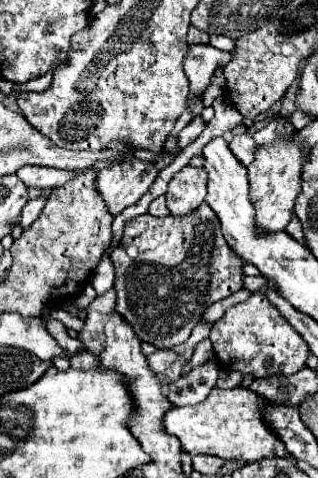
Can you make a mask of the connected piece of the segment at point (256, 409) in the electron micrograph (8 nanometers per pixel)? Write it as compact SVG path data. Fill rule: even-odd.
M213 388L211 394L195 404L195 406L173 406L165 414L165 430L175 434L181 440L181 448L191 456L195 454L213 454L223 460L243 460L255 462L271 456L289 458L293 456L285 450L285 444L273 434L269 424L263 418L263 408L267 408L267 400L257 394L255 404L249 398L249 388Z

